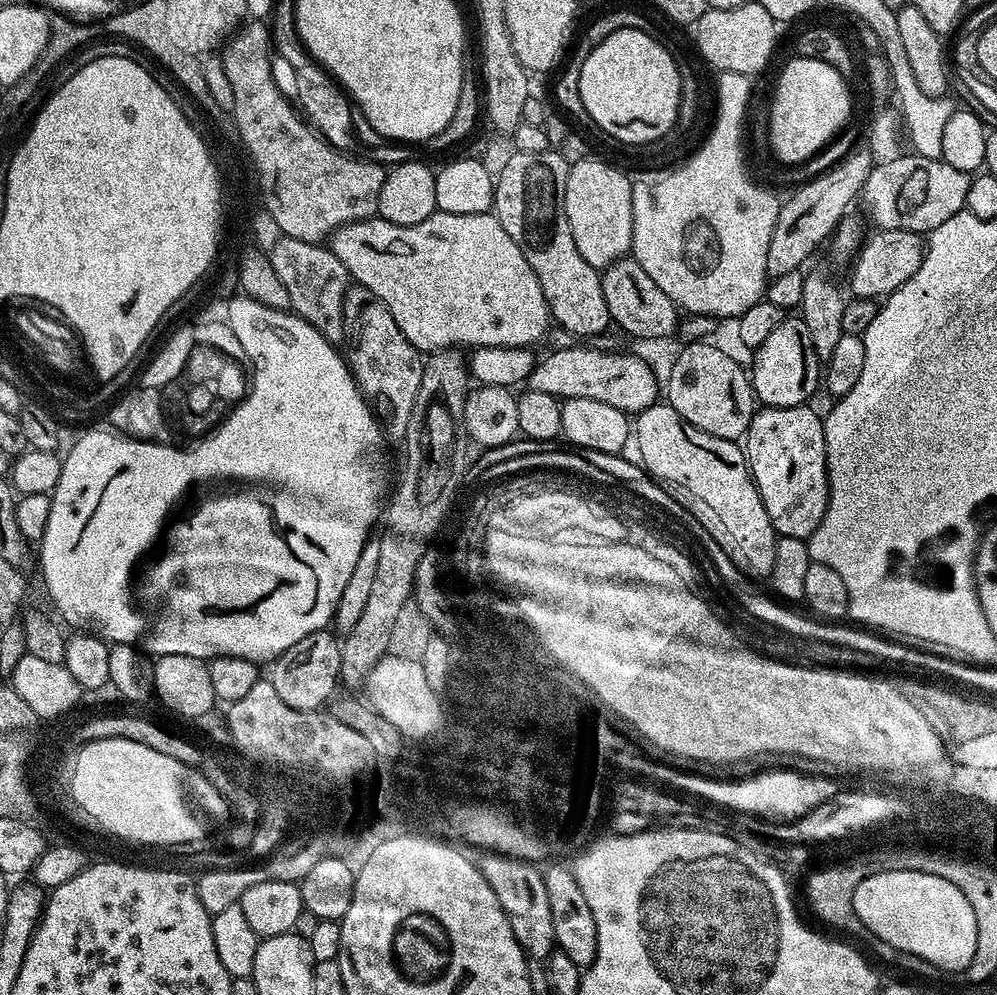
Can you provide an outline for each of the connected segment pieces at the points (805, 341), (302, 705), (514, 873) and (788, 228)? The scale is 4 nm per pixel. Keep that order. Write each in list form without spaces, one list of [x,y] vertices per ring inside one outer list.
[[[786,318],[778,326],[762,346],[755,349],[755,356],[750,367],[750,379],[755,399],[769,408],[782,406],[798,406],[808,404],[816,388],[822,384],[822,361],[816,355],[814,342],[810,342],[810,330],[806,330],[806,322],[802,318]]]
[[[321,630],[314,634],[306,634],[302,642],[294,642],[290,650],[271,661],[270,679],[274,690],[278,690],[278,698],[282,698],[286,706],[294,706],[294,710],[303,712],[314,712],[323,709],[337,695],[336,684],[338,688],[341,683],[341,641],[335,640],[330,633],[331,631]]]
[[[486,852],[481,856],[481,860],[478,860],[480,872],[494,890],[495,897],[498,898],[520,947],[531,959],[547,959],[549,953],[555,951],[556,947],[553,914],[550,912],[543,873],[527,861],[515,860],[502,854]]]
[[[853,150],[828,171],[806,180],[795,189],[789,200],[780,205],[778,222],[774,222],[774,234],[770,238],[770,250],[766,270],[772,280],[791,271],[801,271],[803,264],[815,252],[820,243],[827,241],[835,232],[837,224],[849,215],[848,207],[857,203],[866,178],[874,167],[872,153],[868,150]]]

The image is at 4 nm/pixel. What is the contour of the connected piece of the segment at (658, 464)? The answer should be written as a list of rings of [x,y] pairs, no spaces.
[[[657,402],[635,417],[634,448],[635,444],[640,451],[639,463],[649,476],[685,488],[716,515],[717,522],[732,539],[730,553],[737,567],[749,577],[771,577],[778,537],[752,481],[747,455],[737,441],[706,433],[680,417],[667,402]]]

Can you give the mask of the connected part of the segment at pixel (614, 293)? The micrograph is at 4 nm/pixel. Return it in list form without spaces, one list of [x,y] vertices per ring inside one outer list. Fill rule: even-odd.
[[[631,258],[616,260],[603,269],[600,277],[602,282],[602,294],[606,294],[606,306],[613,325],[616,324],[624,332],[629,332],[635,339],[671,337],[678,328],[678,309],[676,303],[658,286],[642,266]]]

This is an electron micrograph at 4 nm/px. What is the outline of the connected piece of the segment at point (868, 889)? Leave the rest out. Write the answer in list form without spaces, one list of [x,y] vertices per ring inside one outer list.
[[[896,866],[892,876],[874,874],[857,883],[856,913],[864,916],[868,928],[880,932],[884,940],[892,940],[905,957],[917,956],[936,968],[963,973],[971,964],[978,926],[974,910],[957,886],[935,871],[916,872]]]

